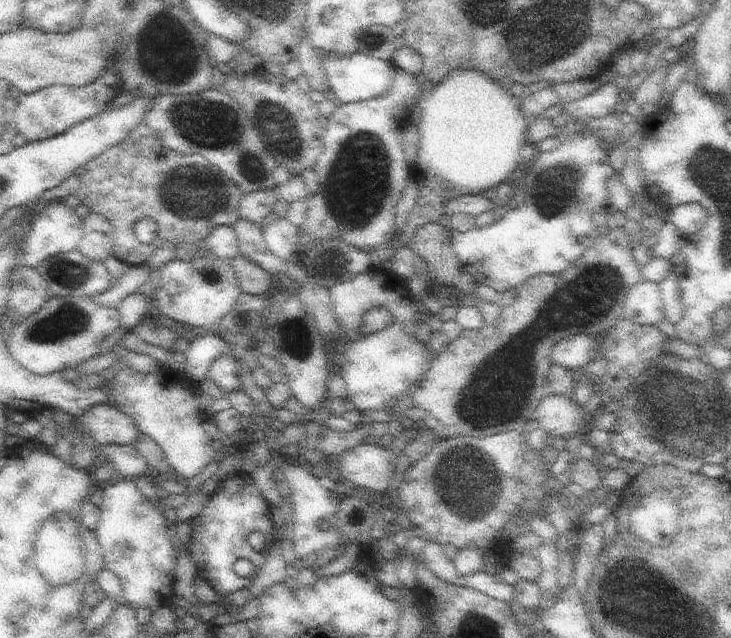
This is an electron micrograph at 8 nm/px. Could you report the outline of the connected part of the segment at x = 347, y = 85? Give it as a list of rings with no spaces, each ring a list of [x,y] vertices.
[[[326,53],[322,58],[324,68],[330,83],[330,96],[339,104],[365,101],[374,97],[385,95],[392,86],[392,73],[394,66],[392,61],[369,57],[364,53],[354,53],[342,56],[336,53]]]

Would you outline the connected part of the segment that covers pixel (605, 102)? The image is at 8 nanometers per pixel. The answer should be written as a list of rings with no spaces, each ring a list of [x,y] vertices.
[[[608,82],[593,94],[565,104],[563,113],[566,112],[580,119],[604,118],[617,111],[620,91],[615,82]]]

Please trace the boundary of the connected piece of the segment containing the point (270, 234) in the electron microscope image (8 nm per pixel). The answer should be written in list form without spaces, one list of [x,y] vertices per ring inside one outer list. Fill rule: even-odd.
[[[274,217],[263,228],[267,247],[286,262],[297,254],[299,227],[294,226],[287,217]]]

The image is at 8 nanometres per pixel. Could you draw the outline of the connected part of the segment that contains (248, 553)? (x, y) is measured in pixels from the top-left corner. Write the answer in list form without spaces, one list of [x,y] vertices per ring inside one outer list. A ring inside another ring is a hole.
[[[237,472],[220,479],[208,504],[190,520],[190,524],[193,530],[188,553],[199,568],[199,576],[220,596],[218,606],[231,612],[232,608],[222,604],[222,600],[238,590],[248,589],[254,583],[269,558],[271,547],[275,544],[271,505],[256,486],[251,474]],[[253,532],[260,532],[266,539],[262,550],[254,550],[248,542],[248,536]],[[240,559],[249,560],[254,565],[254,574],[249,578],[242,578],[233,570],[233,564]]]

